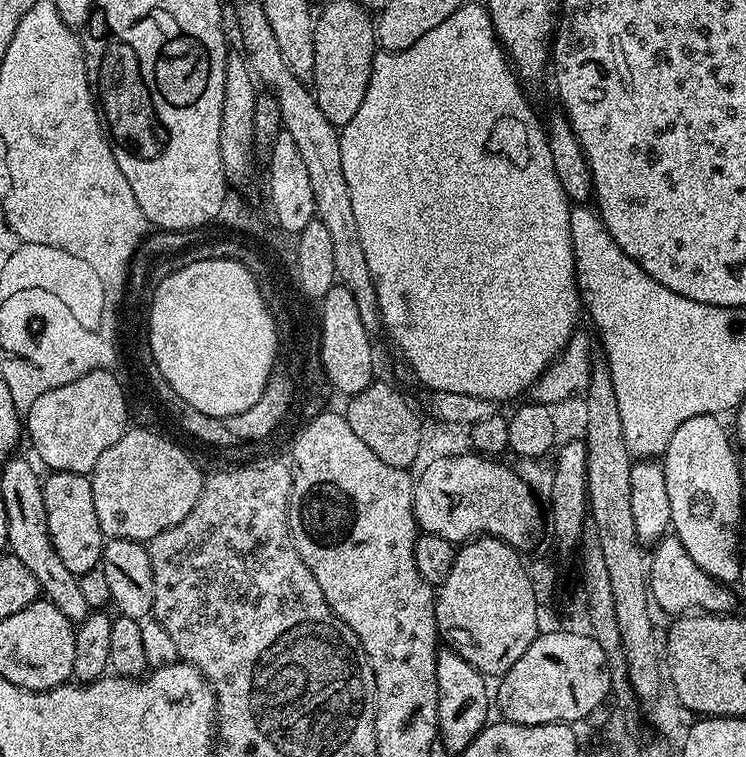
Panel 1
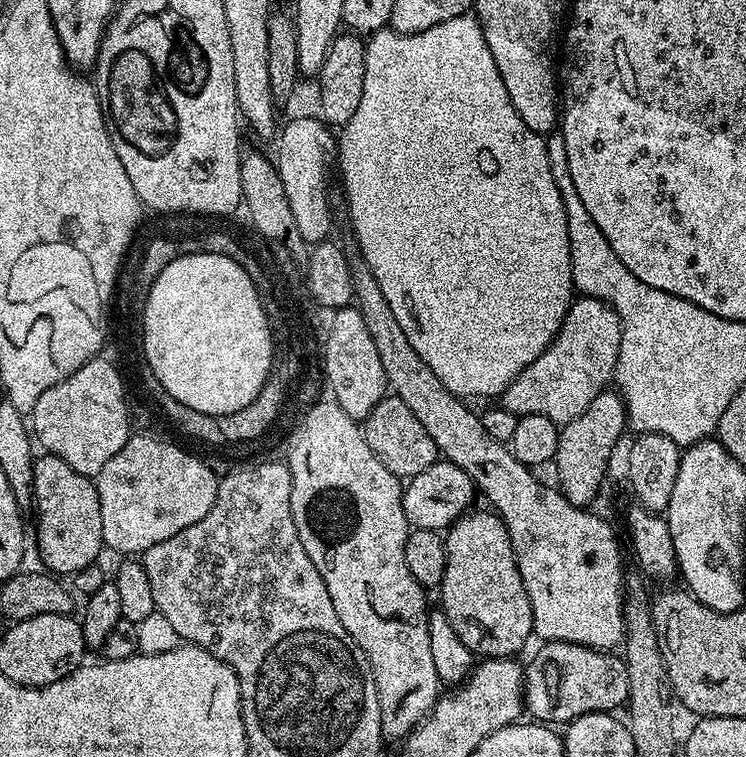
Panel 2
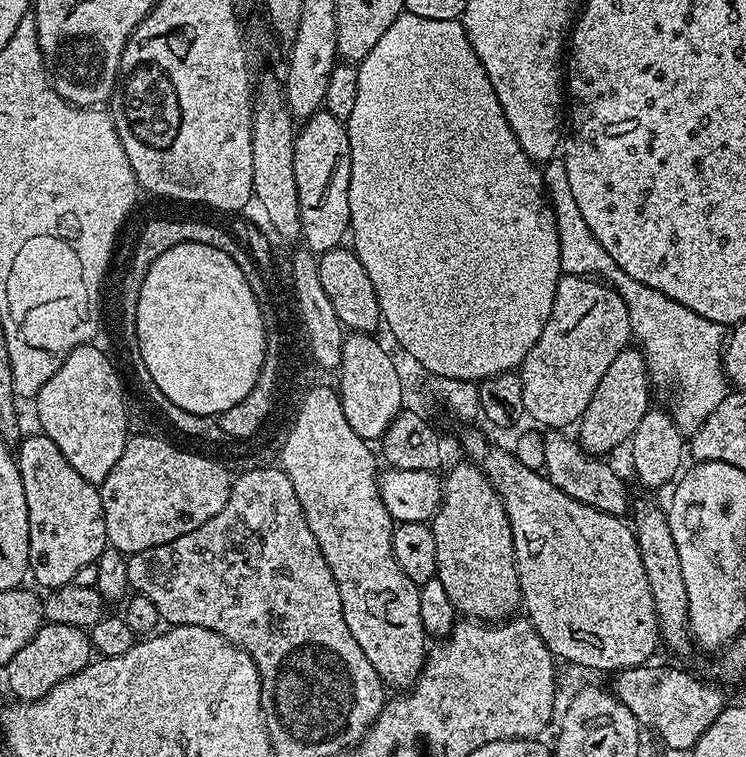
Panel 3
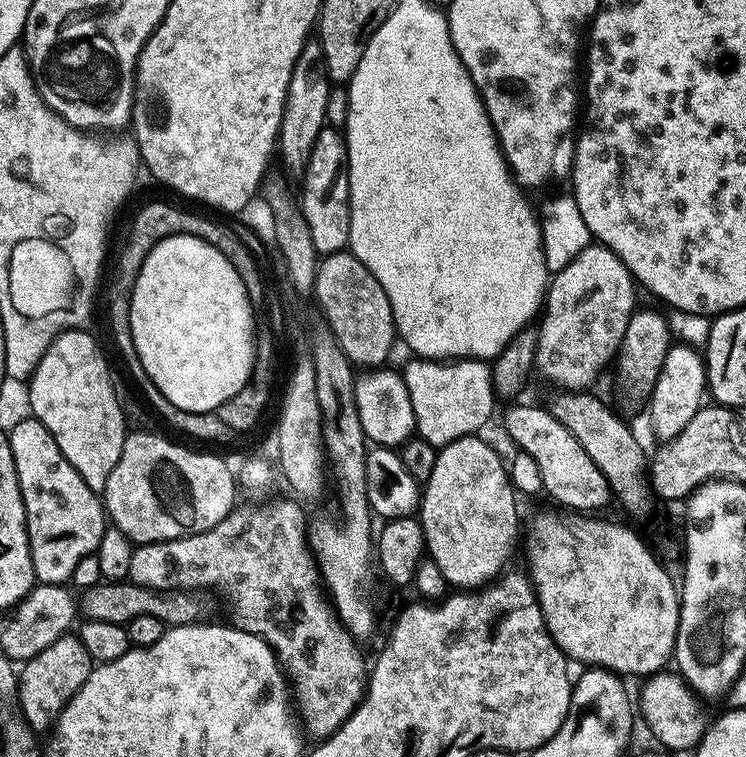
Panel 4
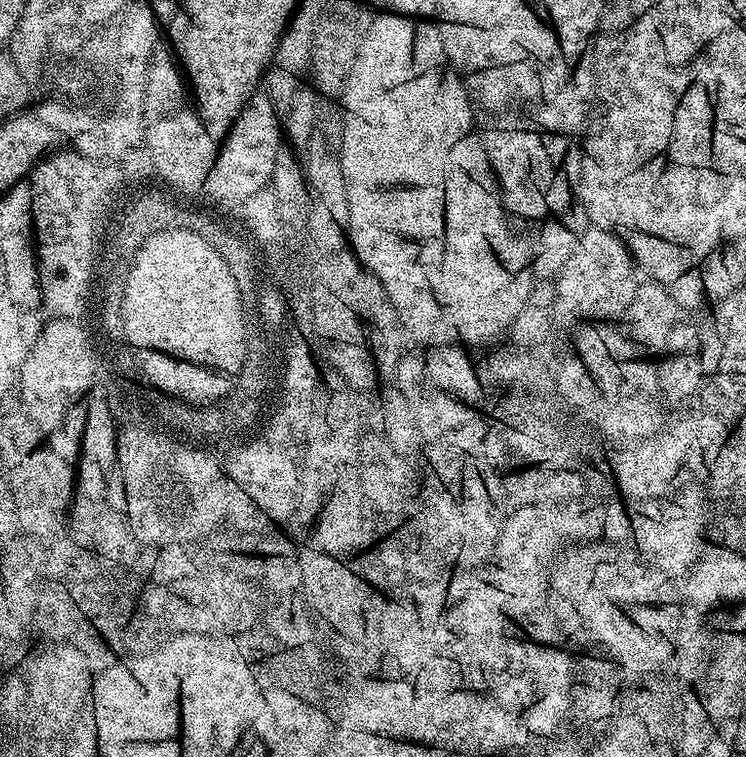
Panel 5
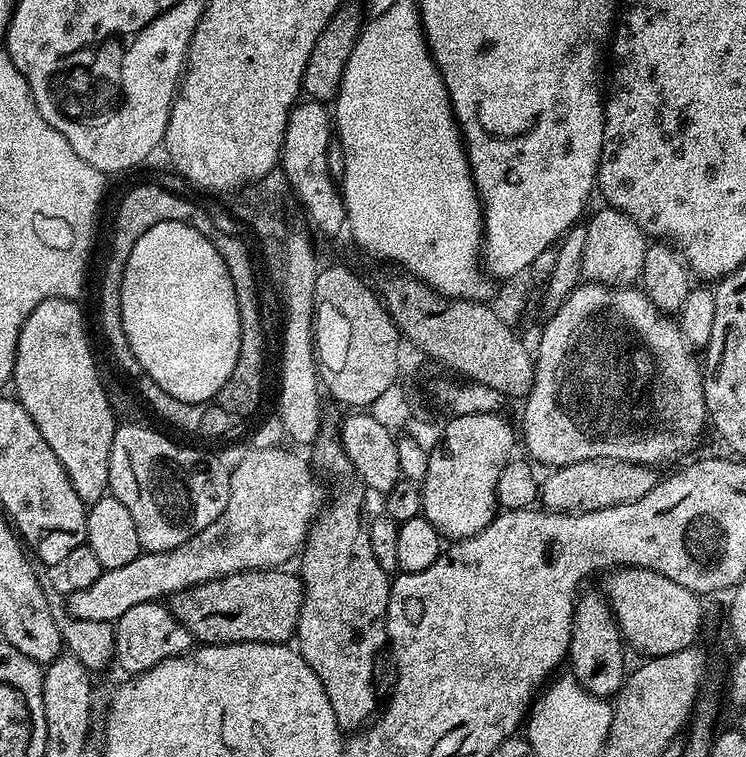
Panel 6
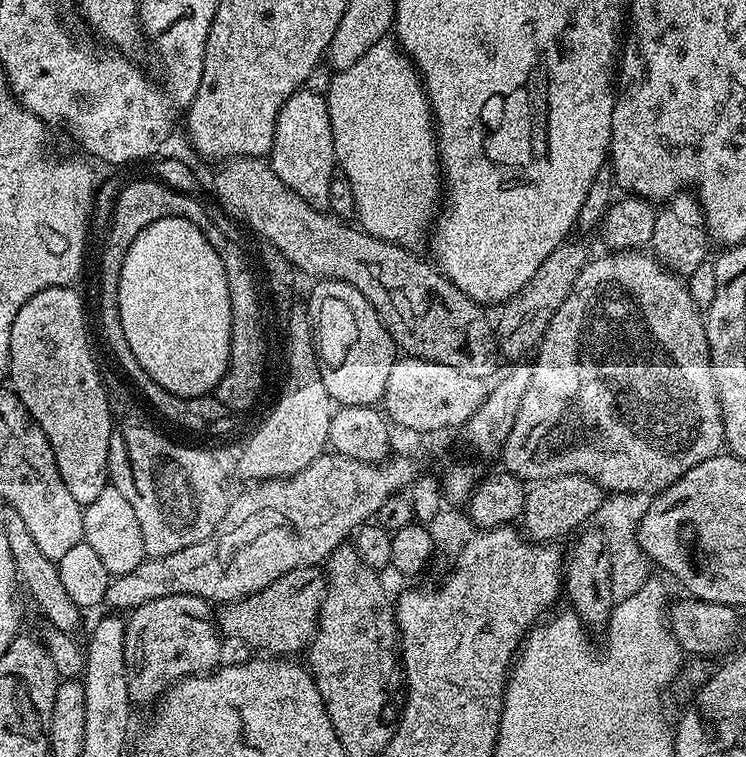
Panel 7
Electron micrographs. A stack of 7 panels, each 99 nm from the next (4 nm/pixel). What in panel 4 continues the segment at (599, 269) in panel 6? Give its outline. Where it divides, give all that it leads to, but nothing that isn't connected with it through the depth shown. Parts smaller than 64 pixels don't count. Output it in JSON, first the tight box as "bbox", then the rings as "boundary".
{"bbox":[536,246,637,390],"boundary":[[[589,246],[583,248],[561,272],[551,277],[546,303],[539,317],[536,332],[536,362],[537,373],[541,372],[552,384],[557,384],[560,390],[588,390],[600,376],[604,367],[611,365],[620,350],[620,343],[626,334],[626,326],[630,326],[630,318],[637,311],[637,285],[628,268],[615,256],[609,248]]]}

